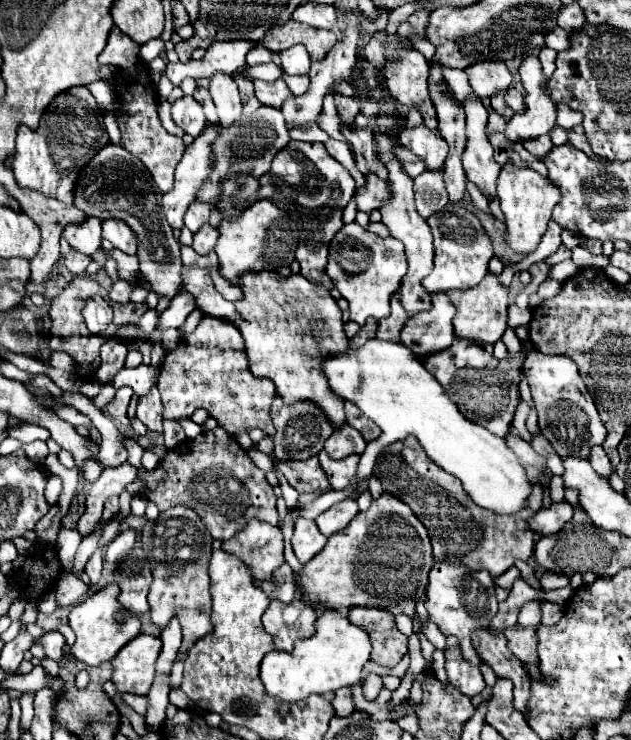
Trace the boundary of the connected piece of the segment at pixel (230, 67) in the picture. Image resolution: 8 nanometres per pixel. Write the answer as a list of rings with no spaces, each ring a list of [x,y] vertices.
[[[221,41],[221,43],[211,43],[207,47],[207,53],[199,61],[187,61],[187,63],[175,63],[167,65],[165,73],[173,81],[173,85],[179,85],[185,77],[209,77],[213,71],[225,71],[227,75],[233,75],[235,71],[241,71],[245,67],[245,57],[247,53],[255,47],[257,43],[251,41]]]

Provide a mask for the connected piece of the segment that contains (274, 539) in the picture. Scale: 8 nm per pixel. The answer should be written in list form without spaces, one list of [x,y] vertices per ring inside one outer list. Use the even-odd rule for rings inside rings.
[[[251,519],[241,533],[223,541],[223,549],[237,555],[259,581],[269,579],[273,569],[285,561],[281,529],[259,519]]]

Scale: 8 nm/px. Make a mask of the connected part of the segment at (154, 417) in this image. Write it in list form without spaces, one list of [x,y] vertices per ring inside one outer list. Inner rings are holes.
[[[153,385],[147,395],[137,403],[137,419],[143,421],[151,431],[163,433],[163,405],[159,399],[159,389]]]

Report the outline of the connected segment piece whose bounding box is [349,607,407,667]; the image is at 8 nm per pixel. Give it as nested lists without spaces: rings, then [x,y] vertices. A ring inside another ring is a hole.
[[[357,607],[349,611],[353,623],[365,627],[371,635],[371,659],[385,667],[395,667],[407,653],[407,637],[395,627],[395,617],[383,609]]]

